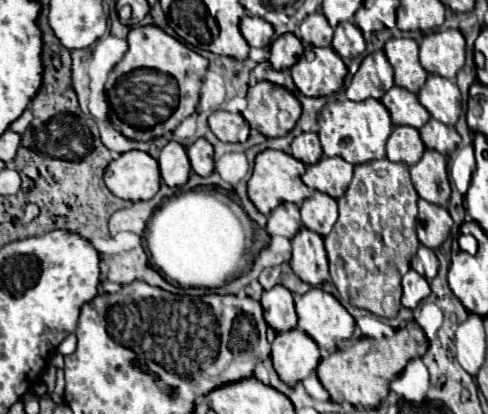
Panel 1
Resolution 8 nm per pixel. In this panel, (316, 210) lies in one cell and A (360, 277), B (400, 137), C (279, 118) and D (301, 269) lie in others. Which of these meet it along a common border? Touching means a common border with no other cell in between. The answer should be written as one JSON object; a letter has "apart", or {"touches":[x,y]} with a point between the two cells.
{"A":{"touches":[336,220]},"B":"apart","C":"apart","D":{"touches":[313,231]}}

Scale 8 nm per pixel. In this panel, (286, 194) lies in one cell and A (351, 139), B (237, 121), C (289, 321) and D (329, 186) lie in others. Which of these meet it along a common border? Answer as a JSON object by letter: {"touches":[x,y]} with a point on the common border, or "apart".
{"A":"apart","B":"apart","C":"apart","D":{"touches":[304,182]}}

